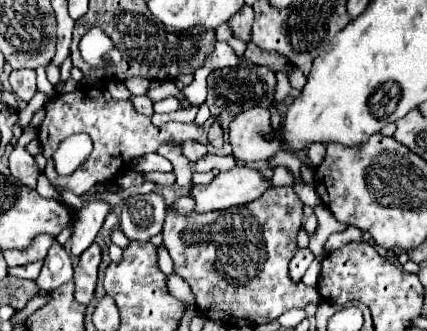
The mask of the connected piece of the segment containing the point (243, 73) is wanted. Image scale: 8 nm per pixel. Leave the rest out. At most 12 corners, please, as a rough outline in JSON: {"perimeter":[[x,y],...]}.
{"perimeter":[[241,61],[207,77],[207,103],[217,117],[261,105],[281,123],[275,73]]}

